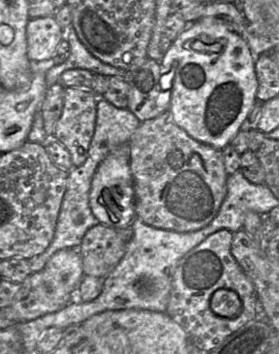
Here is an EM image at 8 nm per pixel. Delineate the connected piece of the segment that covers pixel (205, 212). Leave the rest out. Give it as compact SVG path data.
M170 111L141 122L129 142L130 170L134 182L135 211L144 223L154 228L175 231L197 231L217 215L227 194L227 179L222 150L191 138L177 126Z

